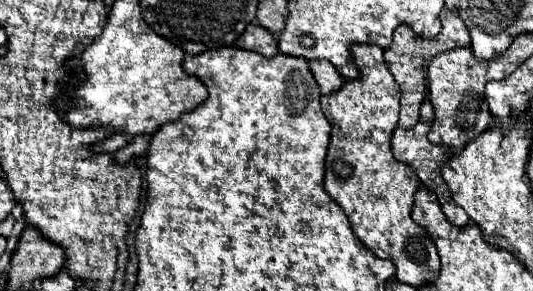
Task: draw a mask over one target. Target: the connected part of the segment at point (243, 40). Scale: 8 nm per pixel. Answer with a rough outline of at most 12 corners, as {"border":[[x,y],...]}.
{"border":[[249,24],[235,46],[267,58],[279,52],[275,34]]}

